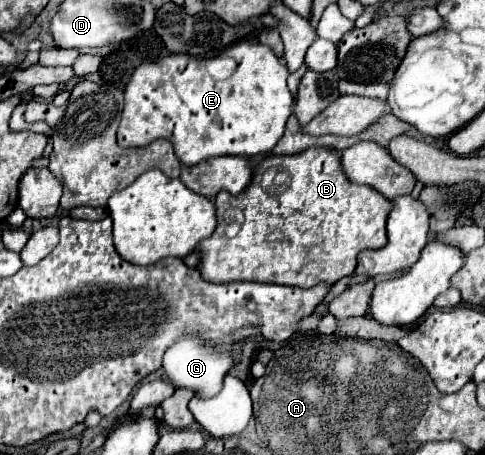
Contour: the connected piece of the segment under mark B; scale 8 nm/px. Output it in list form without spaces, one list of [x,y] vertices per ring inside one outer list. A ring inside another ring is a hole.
[[[314,147],[314,149],[306,149],[304,153],[296,153],[296,155],[270,155],[266,157],[262,163],[258,163],[254,167],[252,173],[252,181],[248,185],[248,189],[244,189],[240,195],[230,195],[230,193],[218,193],[216,197],[216,217],[218,217],[218,225],[214,229],[214,233],[204,239],[198,249],[202,253],[200,257],[200,273],[206,281],[210,283],[232,283],[232,281],[258,281],[258,283],[276,283],[276,285],[294,285],[294,287],[314,287],[318,283],[328,283],[334,285],[336,281],[340,281],[342,277],[348,277],[354,273],[356,269],[356,257],[360,251],[364,249],[380,249],[388,243],[386,239],[386,219],[388,213],[392,211],[392,201],[386,199],[382,193],[378,193],[376,189],[368,187],[368,185],[358,185],[352,183],[340,163],[340,151],[336,149],[322,149],[322,147]],[[238,225],[238,233],[230,237],[230,227]]]

